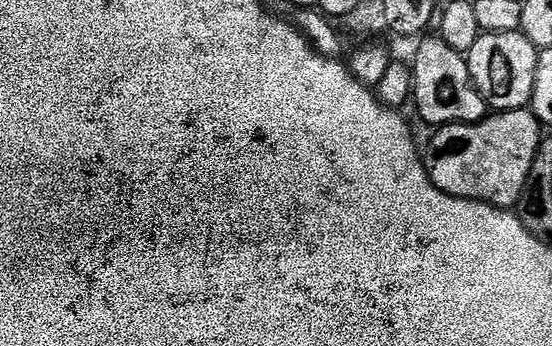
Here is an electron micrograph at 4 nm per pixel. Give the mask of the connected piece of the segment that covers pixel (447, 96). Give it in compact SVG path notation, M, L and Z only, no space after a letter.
M433 34L418 41L418 48L412 67L412 101L420 118L431 128L453 123L480 122L489 112L487 102L472 84L466 57L448 46L444 40Z

